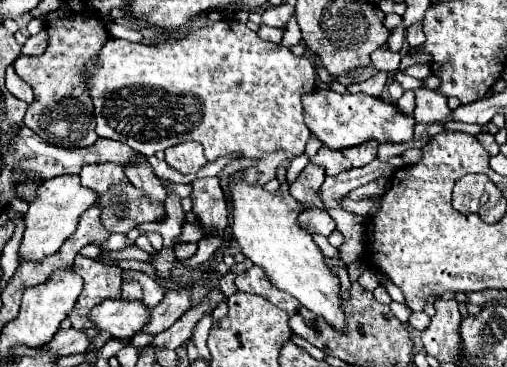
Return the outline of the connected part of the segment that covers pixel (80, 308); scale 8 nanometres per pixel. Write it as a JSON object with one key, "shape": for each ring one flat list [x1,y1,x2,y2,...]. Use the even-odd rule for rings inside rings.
{"shape":[[76,255,74,271,84,279,84,289,68,317,70,317,74,329,86,331,88,329,88,311,106,299,120,297,122,269,118,265,106,265,102,261,94,261,94,259]]}

